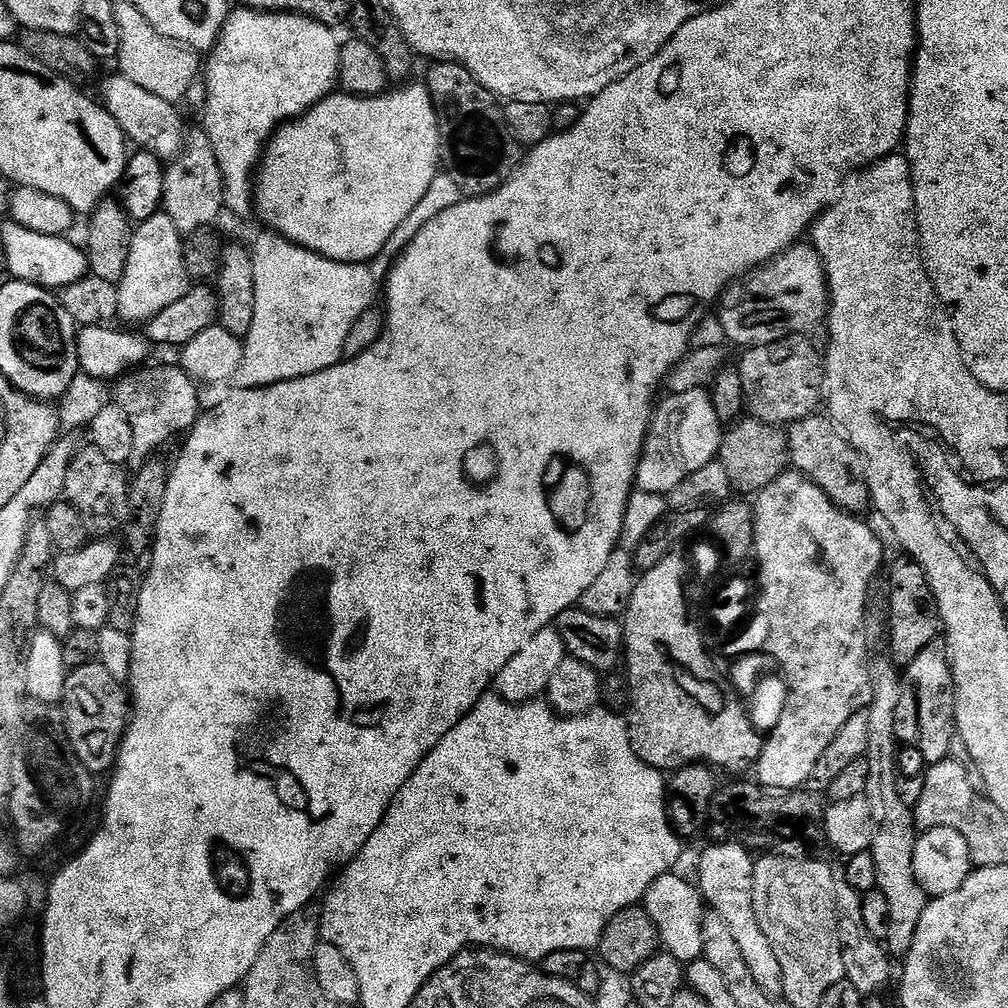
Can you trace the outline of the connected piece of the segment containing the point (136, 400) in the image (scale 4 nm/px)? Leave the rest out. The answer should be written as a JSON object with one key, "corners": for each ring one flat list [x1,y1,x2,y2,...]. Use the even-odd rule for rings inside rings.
{"corners":[[148,367,123,375,114,384,114,403,124,409,124,413,130,418,130,426,134,430,134,453,137,457,144,456,140,458,159,453,156,451,166,447,179,432,187,433,202,412,200,396,196,393,197,381,190,379,183,368]]}

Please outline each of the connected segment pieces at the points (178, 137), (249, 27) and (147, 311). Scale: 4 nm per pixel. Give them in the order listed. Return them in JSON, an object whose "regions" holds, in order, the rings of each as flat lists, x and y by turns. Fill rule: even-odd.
{"regions":[[[113,74,103,80,100,86,101,103,118,122,125,137,139,149,156,154,161,161,168,162,173,159,174,154,183,149,186,139,186,127,182,122,179,108,173,101,159,98,156,94,150,94,148,90,125,76]],[[237,7,229,11,228,21,224,23,224,29,216,40,216,46,212,49,206,60,206,76,208,72,208,113,204,116,203,131,210,138,210,146,214,146,214,158,218,158,218,170,222,170,224,179,224,206,230,213,244,216,252,212,254,208,254,177,258,172,258,165,264,155,265,147,281,124,295,120,296,117,308,112,318,101,323,100,337,87,340,75,340,45,341,41,331,27,317,20,311,20,308,16,298,16,290,12,257,12,255,8]],[[157,214,135,225,130,246,130,258,126,262,126,274,120,279,116,296,116,308,125,320,125,325,143,325,152,320,154,314,166,310,166,306,178,302,188,293,190,273,184,261,185,237,174,226,169,216]]]}

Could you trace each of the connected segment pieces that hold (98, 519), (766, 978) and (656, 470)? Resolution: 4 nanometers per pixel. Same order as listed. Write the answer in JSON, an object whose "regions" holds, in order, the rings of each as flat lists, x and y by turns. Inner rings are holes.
{"regions":[[[91,446,81,447,69,464,67,472,62,477,62,492,67,503,78,510,82,522,86,526,89,537,112,538,123,533,128,525,130,510,130,476,124,473,121,465,110,462,110,458,102,455,102,450]],[[739,842,728,844,712,844,700,856,700,880,698,891,707,907,726,922,730,935,736,940,738,950,742,950,742,959,750,966,750,974,758,986,769,996,779,997,784,991,782,966,778,963,778,954,774,954,774,946,770,946,770,938,766,938,766,930,762,930,762,922,758,922,758,914,754,910,754,870,756,860,753,853]],[[707,389,669,393,655,405,638,470,635,487,642,491,667,496,697,470,711,465,720,453,724,425]]]}

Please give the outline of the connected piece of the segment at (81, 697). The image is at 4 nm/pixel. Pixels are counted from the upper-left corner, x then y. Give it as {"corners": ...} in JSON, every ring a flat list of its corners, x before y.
{"corners":[[99,662,69,671,64,687,62,711,74,754,93,774,111,773,116,767,120,744,130,723,130,696,125,685,116,680]]}

